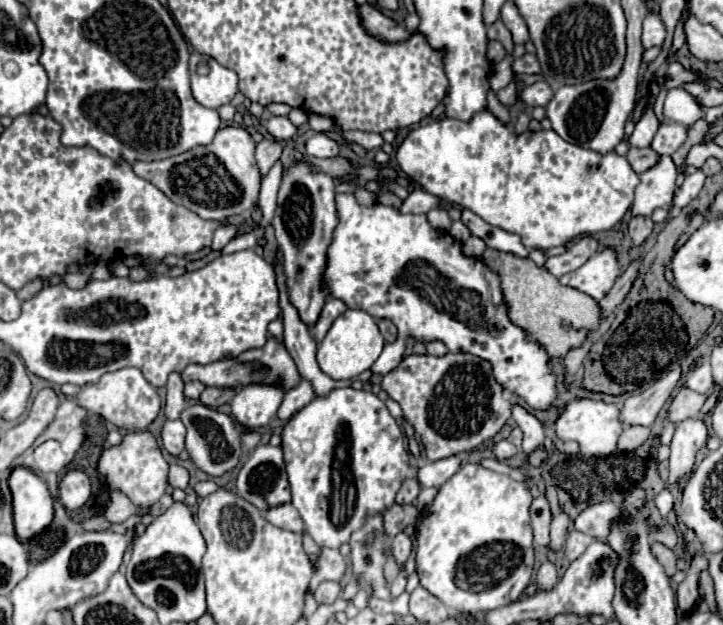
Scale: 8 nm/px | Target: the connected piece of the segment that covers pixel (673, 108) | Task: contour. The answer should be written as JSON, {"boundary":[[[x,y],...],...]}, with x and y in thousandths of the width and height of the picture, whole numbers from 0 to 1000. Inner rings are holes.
{"boundary":[[[929,141],[921,147],[918,160],[918,189],[932,198],[957,205],[963,192],[974,189],[971,166],[946,141]]]}

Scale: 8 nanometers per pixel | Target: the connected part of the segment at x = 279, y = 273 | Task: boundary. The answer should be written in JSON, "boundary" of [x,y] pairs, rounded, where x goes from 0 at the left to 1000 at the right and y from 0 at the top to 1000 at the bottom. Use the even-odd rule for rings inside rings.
{"boundary":[[[387,400],[382,406],[379,432],[382,432],[385,467],[387,467],[387,493],[390,493],[390,518],[393,518],[393,550],[398,557],[404,576],[409,579],[409,589],[412,589],[415,602],[423,605],[426,611],[432,611],[434,627],[440,634],[454,630],[459,621],[484,614],[484,611],[465,611],[465,608],[459,608],[456,602],[451,602],[440,589],[440,579],[437,579],[437,547],[434,547],[426,522],[415,512],[412,496],[398,480],[398,458],[396,458],[396,442],[393,442],[393,432],[390,432],[390,403]]]}

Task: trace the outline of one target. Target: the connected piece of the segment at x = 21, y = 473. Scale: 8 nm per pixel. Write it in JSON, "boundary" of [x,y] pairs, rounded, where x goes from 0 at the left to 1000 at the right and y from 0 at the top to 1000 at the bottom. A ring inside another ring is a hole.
{"boundary":[[[36,746],[17,752],[11,778],[17,787],[22,858],[30,867],[39,867],[72,835],[75,800],[64,781],[64,771]]]}

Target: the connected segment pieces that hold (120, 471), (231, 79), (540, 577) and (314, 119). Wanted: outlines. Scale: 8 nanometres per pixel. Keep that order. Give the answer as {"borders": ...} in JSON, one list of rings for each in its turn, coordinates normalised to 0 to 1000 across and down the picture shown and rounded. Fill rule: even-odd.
{"borders":[[[[177,691],[169,698],[169,707],[160,714],[149,714],[141,720],[136,746],[136,762],[149,768],[152,784],[172,787],[185,810],[207,813],[216,806],[232,778],[232,739],[224,730],[219,704],[210,691]]],[[[274,83],[263,90],[263,131],[271,163],[285,173],[304,173],[307,166],[318,166],[329,147],[326,115]]],[[[752,899],[747,902],[744,915],[741,915],[741,934],[747,944],[763,944],[772,931],[772,918],[769,918],[769,909],[763,899]]],[[[432,182],[426,189],[426,198],[430,206],[433,206],[437,211],[448,211],[448,210],[461,210],[462,208],[462,197],[458,189],[440,184],[440,182]]]]}

